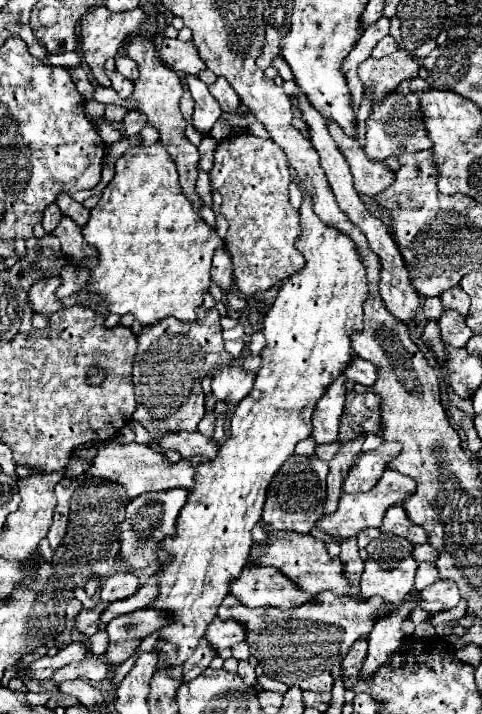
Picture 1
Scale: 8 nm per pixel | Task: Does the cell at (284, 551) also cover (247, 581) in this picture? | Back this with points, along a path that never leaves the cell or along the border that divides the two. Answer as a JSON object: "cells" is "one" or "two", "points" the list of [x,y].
{"cells":"two","points":[[254,563],[258,566],[276,568],[276,570],[283,572],[299,589],[315,597]]}

